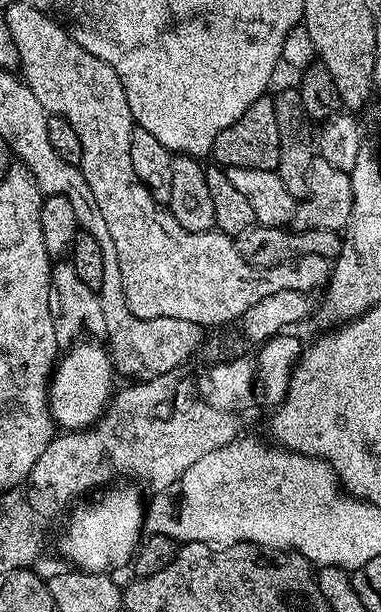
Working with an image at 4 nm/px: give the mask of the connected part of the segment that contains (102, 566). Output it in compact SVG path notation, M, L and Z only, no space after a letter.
M134 485L114 486L95 496L100 498L92 497L90 500L80 501L80 506L76 505L66 517L67 531L63 534L63 554L71 561L72 567L87 570L91 574L105 574L116 572L115 570L121 569L126 562L128 565L134 559L145 530L145 502L144 499L139 499Z

